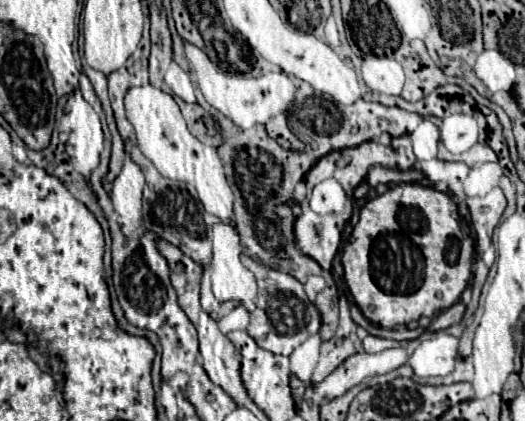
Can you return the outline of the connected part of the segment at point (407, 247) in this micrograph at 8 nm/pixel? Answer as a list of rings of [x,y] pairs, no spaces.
[[[418,183],[390,185],[386,193],[362,207],[360,221],[354,227],[356,241],[346,243],[342,249],[342,267],[344,281],[366,319],[380,327],[392,329],[396,325],[418,321],[420,317],[434,317],[460,299],[472,275],[474,241],[464,237],[454,217],[456,213],[456,203],[446,193]]]

